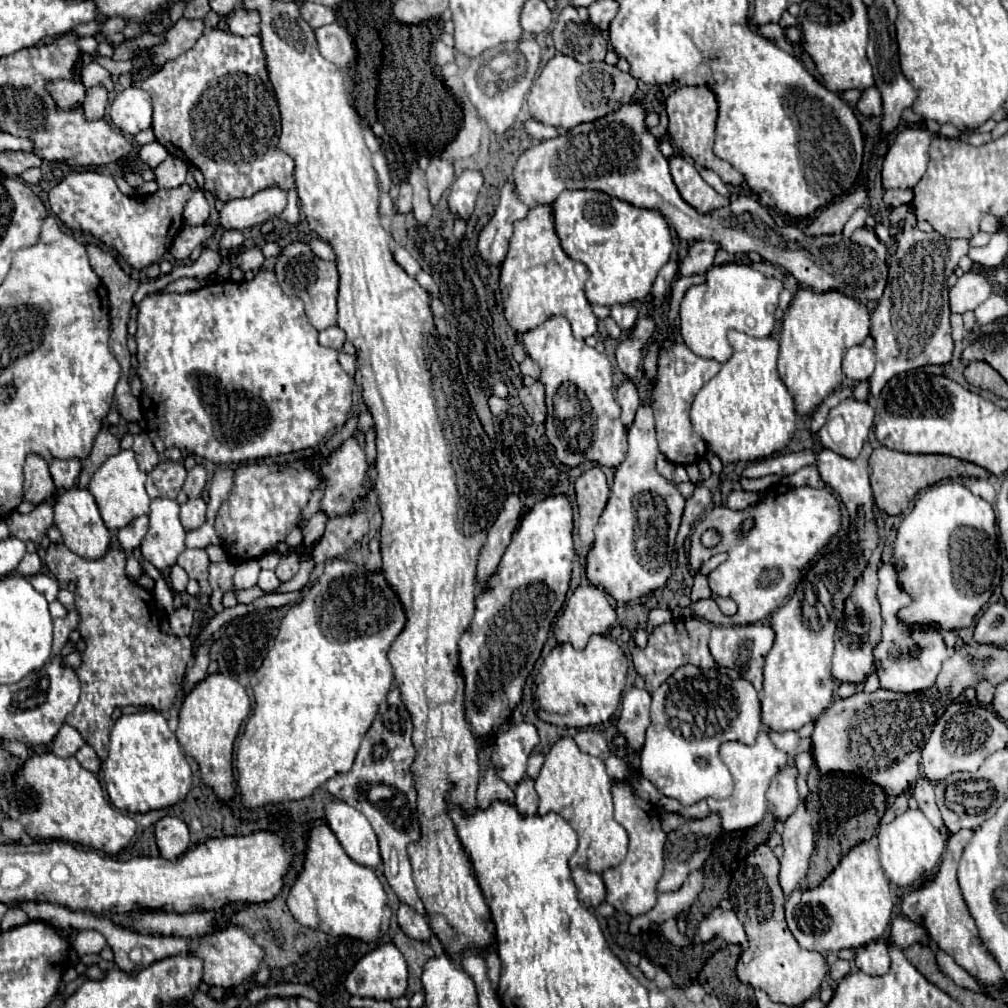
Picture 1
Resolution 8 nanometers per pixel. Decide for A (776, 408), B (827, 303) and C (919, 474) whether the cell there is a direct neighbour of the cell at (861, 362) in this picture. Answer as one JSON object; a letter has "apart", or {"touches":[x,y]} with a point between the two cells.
{"A":"apart","B":{"touches":[842,359]},"C":"apart"}

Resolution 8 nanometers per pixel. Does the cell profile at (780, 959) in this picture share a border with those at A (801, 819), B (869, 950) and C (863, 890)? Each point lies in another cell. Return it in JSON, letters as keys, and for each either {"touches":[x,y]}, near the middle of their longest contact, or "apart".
{"A":{"touches":[778,878]},"B":"apart","C":{"touches":[794,935]}}

